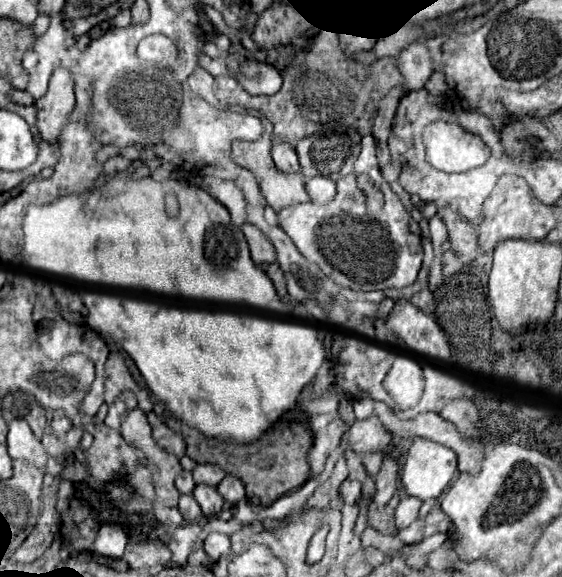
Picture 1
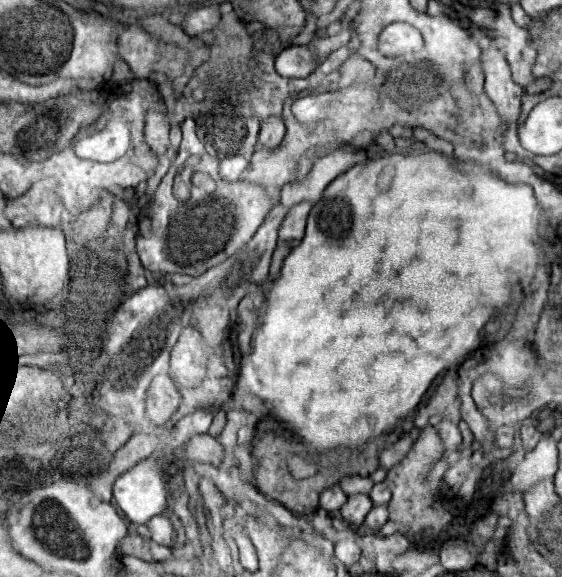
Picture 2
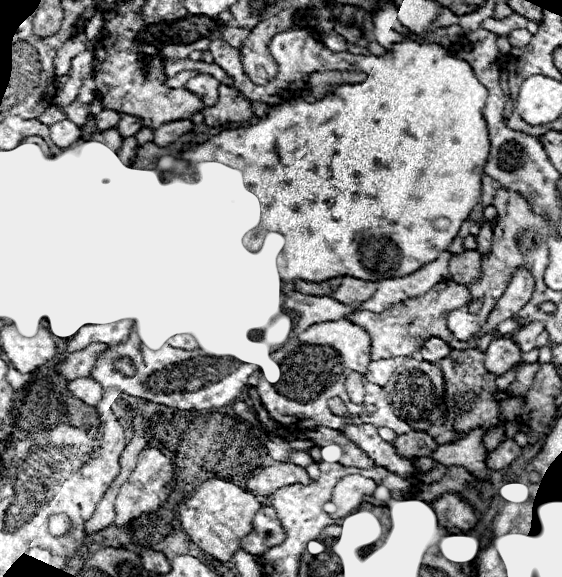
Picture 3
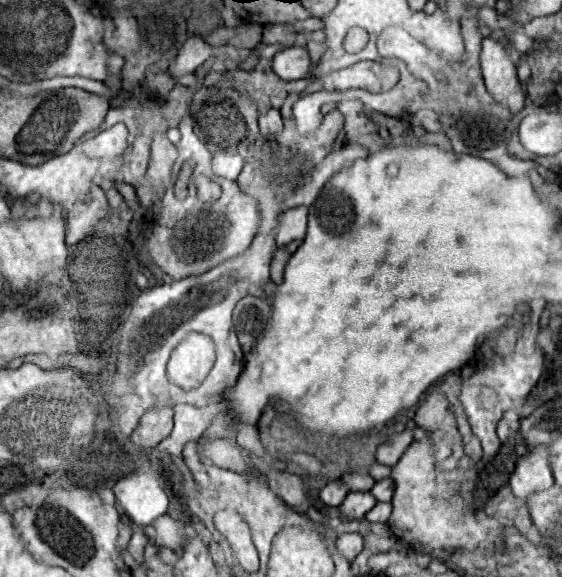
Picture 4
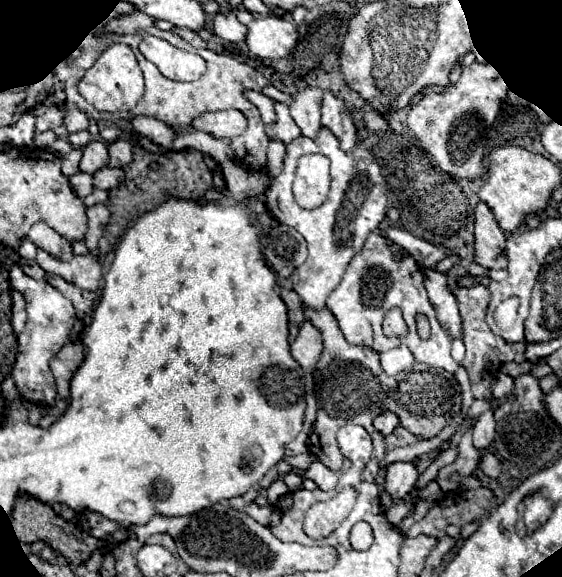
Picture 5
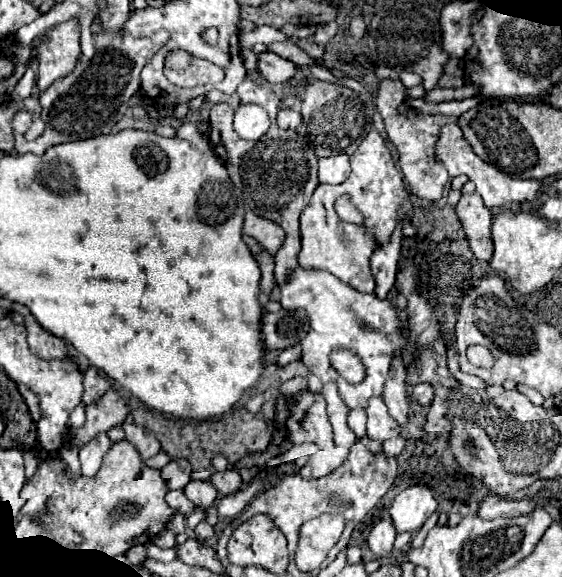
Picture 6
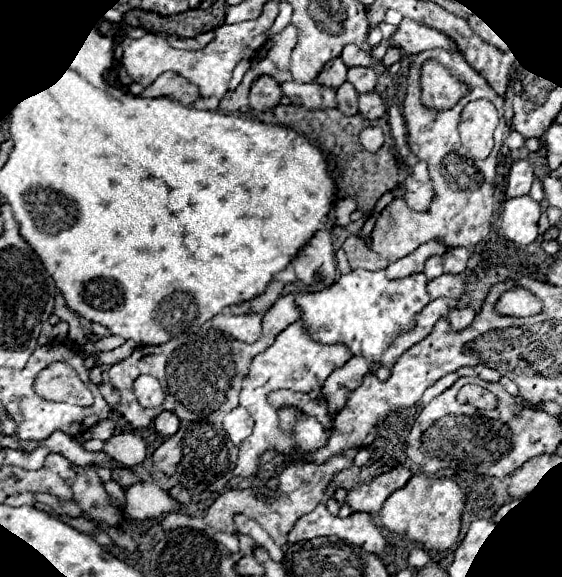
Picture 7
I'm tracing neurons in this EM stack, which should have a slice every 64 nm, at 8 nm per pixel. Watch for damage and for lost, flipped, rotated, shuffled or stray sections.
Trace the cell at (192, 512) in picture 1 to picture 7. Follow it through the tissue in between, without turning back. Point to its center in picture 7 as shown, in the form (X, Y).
(352, 56)

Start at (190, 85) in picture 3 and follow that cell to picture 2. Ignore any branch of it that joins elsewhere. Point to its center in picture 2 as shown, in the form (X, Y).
(449, 433)

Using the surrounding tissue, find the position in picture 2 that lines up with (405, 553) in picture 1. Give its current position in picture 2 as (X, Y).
(160, 569)

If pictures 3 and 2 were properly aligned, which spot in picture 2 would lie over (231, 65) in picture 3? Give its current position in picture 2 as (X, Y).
(479, 423)

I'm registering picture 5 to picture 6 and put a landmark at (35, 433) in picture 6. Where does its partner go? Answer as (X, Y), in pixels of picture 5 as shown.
(8, 285)

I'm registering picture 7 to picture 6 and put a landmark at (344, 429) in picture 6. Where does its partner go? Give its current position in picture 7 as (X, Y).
(434, 250)

